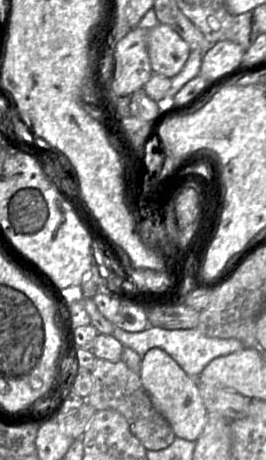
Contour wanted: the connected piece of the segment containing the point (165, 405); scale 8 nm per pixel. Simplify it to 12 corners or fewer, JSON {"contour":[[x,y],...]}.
{"contour":[[160,348],[138,374],[175,436],[197,441],[208,412],[196,378]]}

